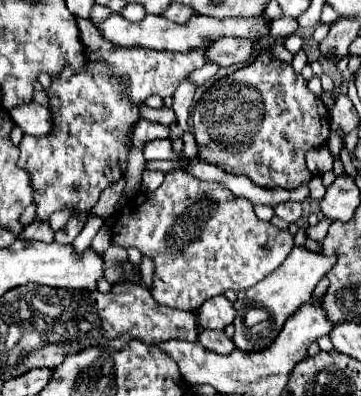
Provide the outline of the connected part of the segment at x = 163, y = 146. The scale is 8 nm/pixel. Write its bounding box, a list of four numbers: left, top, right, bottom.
[144,139,184,161]

